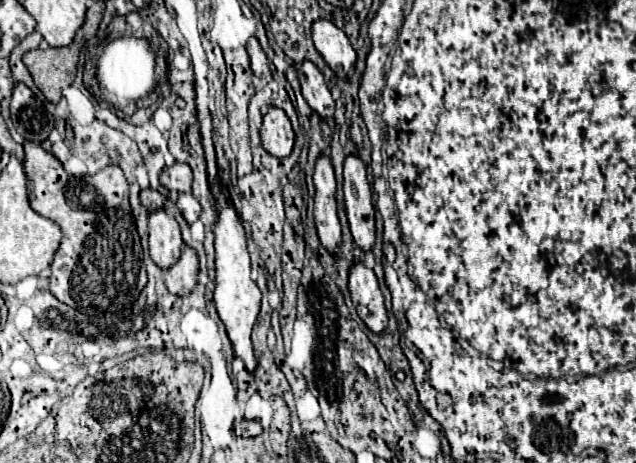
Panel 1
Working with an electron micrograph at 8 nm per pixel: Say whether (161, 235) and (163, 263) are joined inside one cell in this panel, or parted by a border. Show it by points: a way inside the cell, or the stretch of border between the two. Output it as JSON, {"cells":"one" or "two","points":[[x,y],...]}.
{"cells":"one","points":[[167,246]]}

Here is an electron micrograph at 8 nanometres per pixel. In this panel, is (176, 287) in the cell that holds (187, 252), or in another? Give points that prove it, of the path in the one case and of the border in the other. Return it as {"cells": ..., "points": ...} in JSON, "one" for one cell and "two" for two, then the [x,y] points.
{"cells":"one","points":[[181,270]]}

